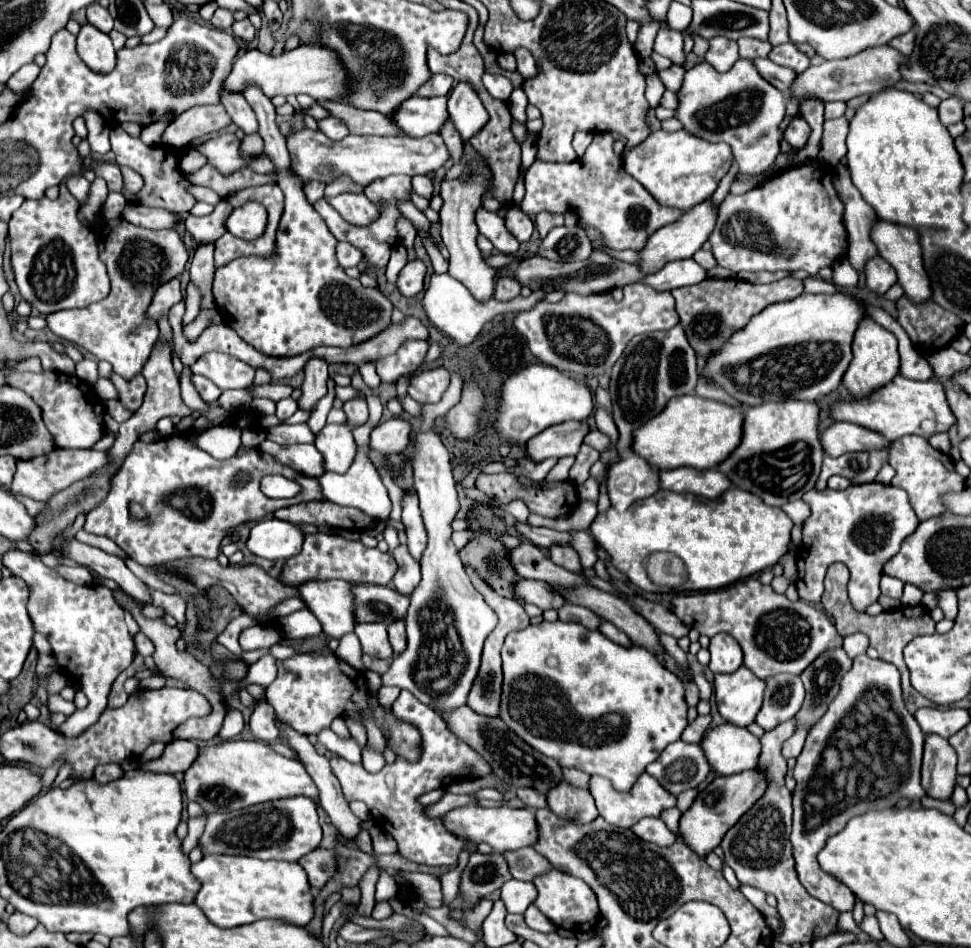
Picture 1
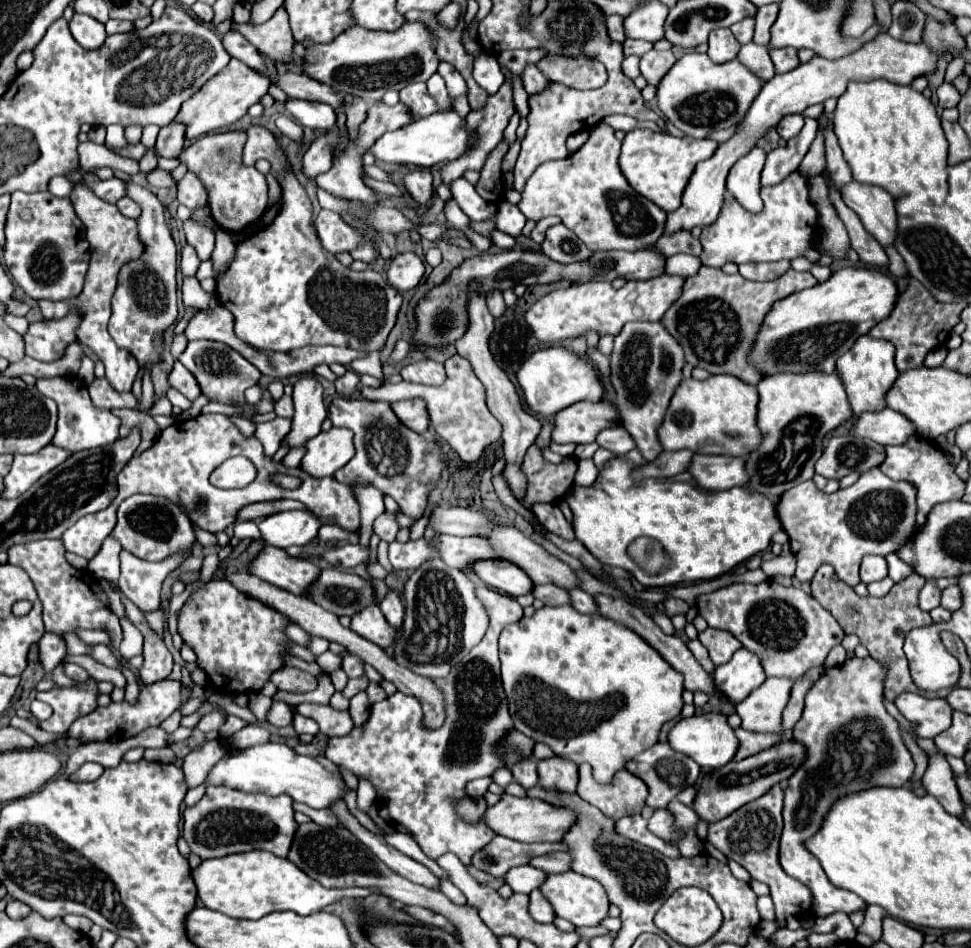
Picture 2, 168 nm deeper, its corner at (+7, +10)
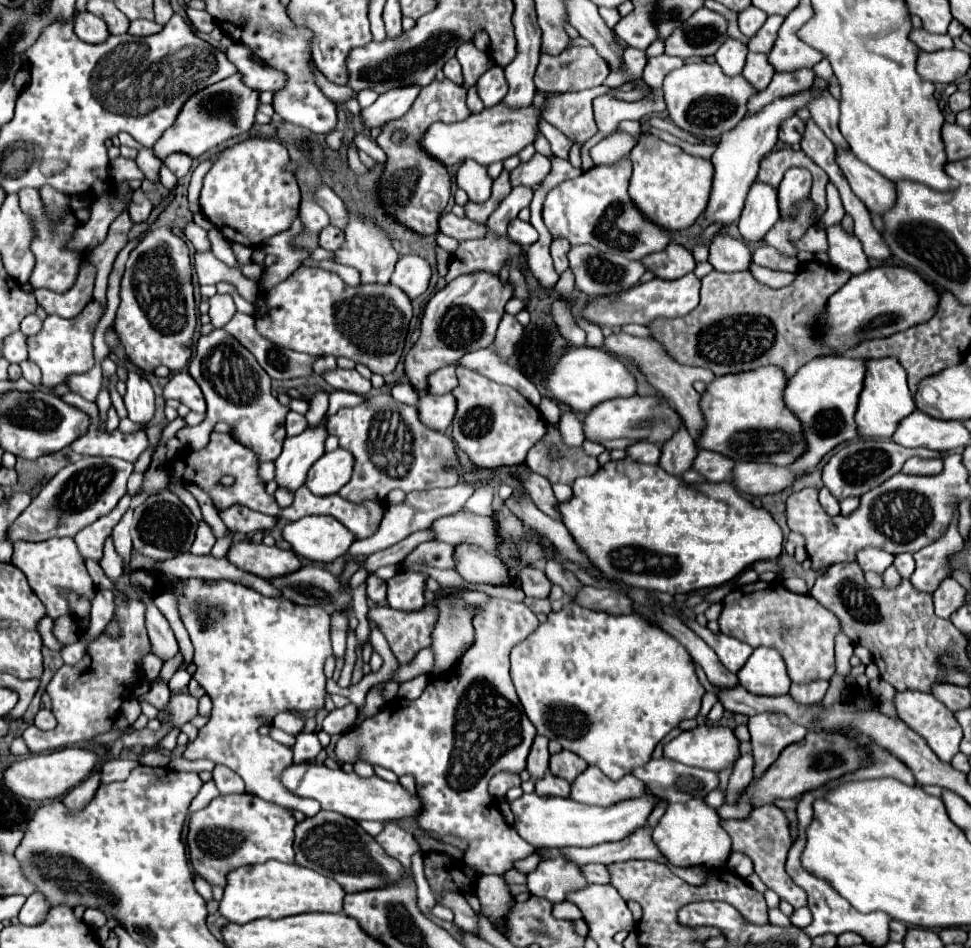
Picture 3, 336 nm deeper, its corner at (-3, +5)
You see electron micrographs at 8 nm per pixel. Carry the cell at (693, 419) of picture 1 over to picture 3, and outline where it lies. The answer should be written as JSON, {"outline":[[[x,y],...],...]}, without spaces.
{"outline":[[[760,366],[756,370],[726,374],[708,384],[708,390],[702,394],[702,412],[706,418],[706,428],[698,438],[696,446],[712,452],[726,454],[736,462],[770,462],[776,466],[790,466],[806,452],[806,438],[802,422],[794,412],[784,404],[784,388],[788,386],[786,374],[778,366]]]}

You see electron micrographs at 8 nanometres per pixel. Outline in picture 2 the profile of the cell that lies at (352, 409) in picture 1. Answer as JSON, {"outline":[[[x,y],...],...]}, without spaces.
{"outline":[[[346,371],[342,377],[336,379],[336,393],[342,395],[342,397],[354,397],[356,391],[358,391],[358,383],[360,383],[360,377],[352,371]]]}

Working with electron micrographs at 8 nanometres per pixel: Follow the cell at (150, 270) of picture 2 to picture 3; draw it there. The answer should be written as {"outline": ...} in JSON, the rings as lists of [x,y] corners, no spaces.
{"outline":[[[168,228],[146,232],[126,262],[120,298],[114,330],[126,354],[132,358],[132,364],[144,372],[154,372],[158,366],[172,370],[186,368],[194,352],[194,330],[198,322],[186,242]]]}

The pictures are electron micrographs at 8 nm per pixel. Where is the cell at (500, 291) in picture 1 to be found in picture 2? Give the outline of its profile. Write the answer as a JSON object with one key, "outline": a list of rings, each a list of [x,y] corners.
{"outline":[[[492,289],[490,293],[486,293],[486,303],[488,303],[488,309],[494,313],[494,317],[500,317],[506,309],[504,299],[502,299],[502,291],[498,291],[498,289]]]}

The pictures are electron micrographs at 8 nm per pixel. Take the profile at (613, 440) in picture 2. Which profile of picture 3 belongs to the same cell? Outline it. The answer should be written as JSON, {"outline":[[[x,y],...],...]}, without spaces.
{"outline":[[[636,442],[634,446],[628,448],[628,458],[642,462],[642,464],[658,464],[660,460],[660,446],[650,444],[650,442]]]}

